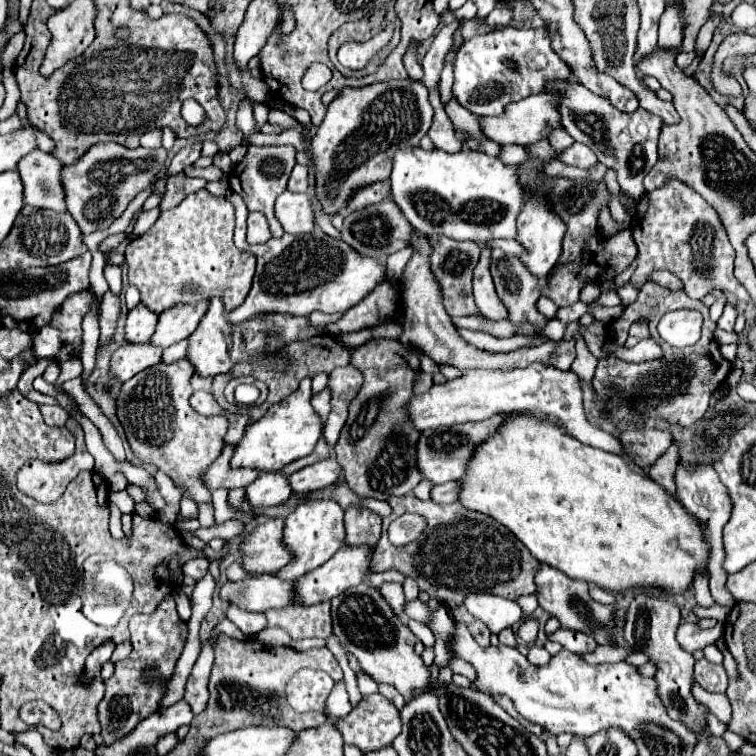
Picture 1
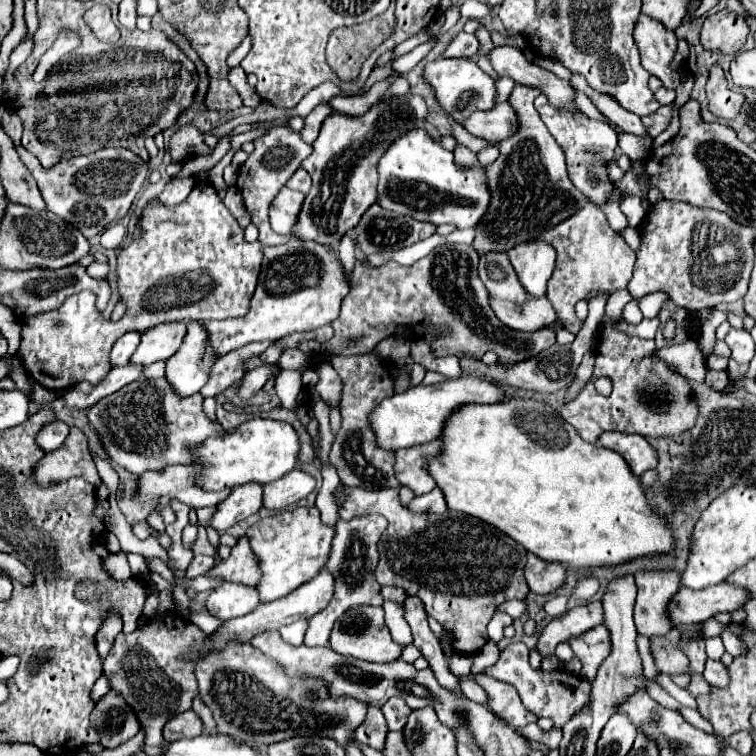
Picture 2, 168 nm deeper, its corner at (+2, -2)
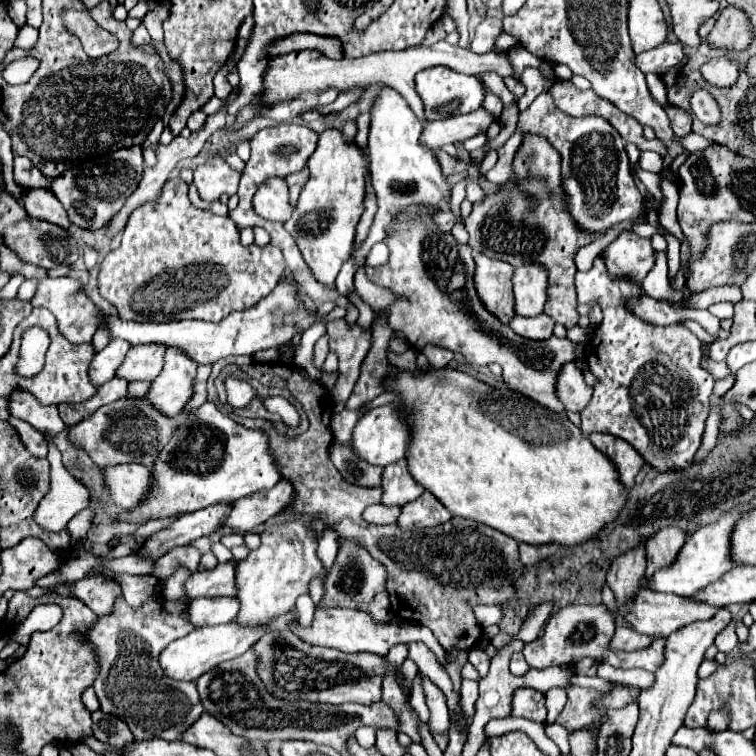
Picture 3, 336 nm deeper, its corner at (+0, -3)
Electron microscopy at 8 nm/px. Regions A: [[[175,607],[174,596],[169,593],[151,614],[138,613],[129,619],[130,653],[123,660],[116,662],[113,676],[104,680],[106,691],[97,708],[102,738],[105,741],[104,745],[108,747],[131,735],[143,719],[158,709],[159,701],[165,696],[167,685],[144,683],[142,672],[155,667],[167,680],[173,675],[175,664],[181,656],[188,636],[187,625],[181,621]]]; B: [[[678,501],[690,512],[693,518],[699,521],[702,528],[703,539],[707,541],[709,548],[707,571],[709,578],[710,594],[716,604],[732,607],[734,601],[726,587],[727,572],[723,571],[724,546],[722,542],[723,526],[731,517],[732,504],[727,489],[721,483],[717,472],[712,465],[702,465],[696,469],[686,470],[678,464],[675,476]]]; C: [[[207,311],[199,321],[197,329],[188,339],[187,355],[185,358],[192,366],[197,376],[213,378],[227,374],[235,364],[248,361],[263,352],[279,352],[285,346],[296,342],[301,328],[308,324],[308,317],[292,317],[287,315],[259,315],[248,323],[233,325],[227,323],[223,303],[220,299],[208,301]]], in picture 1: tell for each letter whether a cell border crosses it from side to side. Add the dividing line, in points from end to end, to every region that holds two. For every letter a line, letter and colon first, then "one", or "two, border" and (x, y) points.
A: one
B: one
C: one

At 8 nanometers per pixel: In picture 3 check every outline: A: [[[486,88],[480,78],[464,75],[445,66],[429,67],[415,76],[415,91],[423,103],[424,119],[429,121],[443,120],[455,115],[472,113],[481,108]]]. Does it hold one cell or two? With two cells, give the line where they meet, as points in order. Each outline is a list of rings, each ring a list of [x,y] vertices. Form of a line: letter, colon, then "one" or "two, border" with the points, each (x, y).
A: one

